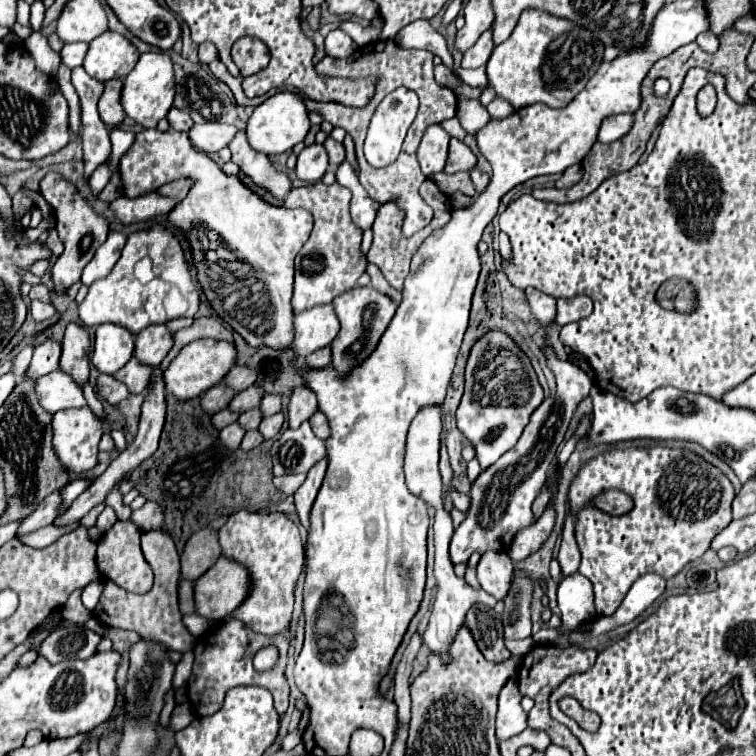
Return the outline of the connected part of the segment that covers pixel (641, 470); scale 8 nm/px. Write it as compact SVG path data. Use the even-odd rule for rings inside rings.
M654 446L648 450L638 450L638 448L610 450L592 458L582 468L578 478L572 482L568 498L570 498L570 514L576 516L574 530L582 554L578 572L594 584L597 614L608 616L616 612L622 598L640 576L660 574L666 578L678 574L688 560L696 560L706 552L710 540L732 520L730 504L734 498L734 488L718 468L714 468L700 456L688 450L670 450L670 448ZM610 488L626 492L632 498L634 508L620 516L606 514L600 508L596 508L592 504L594 496Z

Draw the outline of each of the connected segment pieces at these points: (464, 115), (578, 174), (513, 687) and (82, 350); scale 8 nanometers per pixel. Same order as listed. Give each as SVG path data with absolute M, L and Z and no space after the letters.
M462 100L458 102L456 118L460 120L462 128L468 134L476 134L480 128L484 128L490 122L490 114L478 100Z
M576 164L576 166L570 166L562 178L556 182L556 188L568 188L568 186L574 186L578 180L582 178L582 168Z
M510 678L498 698L498 714L496 714L496 738L506 740L520 734L526 728L526 712L520 706L522 694L518 690L516 678Z
M68 324L62 340L60 370L70 374L80 388L84 388L84 384L88 382L88 368L90 368L88 348L90 348L88 330L80 324Z

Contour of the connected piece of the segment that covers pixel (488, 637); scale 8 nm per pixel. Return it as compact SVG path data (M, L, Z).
M474 604L466 614L466 624L472 630L472 636L486 660L502 662L510 656L510 650L504 646L502 620L492 608Z

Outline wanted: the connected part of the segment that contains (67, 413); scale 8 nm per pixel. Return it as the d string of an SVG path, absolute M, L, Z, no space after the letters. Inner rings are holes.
M64 410L52 416L52 446L60 464L72 474L86 474L98 464L98 442L102 436L102 422L92 414L92 410Z

